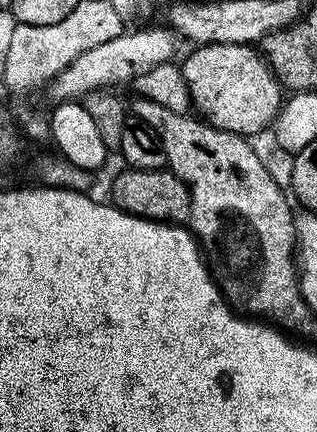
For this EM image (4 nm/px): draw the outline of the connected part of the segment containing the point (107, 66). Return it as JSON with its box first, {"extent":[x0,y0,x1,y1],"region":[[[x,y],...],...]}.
{"extent":[46,27,177,105],"region":[[[144,27],[141,31],[127,33],[106,41],[104,45],[90,49],[78,56],[68,68],[62,69],[47,84],[46,92],[59,105],[69,101],[83,100],[91,91],[119,88],[119,83],[131,84],[142,73],[169,62],[176,51],[177,36],[171,30],[160,27]]]}

